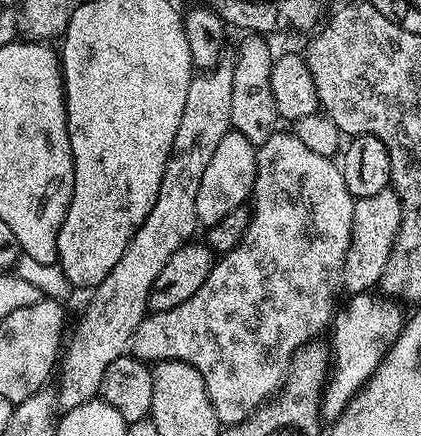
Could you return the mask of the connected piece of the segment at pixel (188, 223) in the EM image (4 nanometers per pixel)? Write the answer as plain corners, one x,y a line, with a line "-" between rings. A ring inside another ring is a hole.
223,61
218,67
192,78
189,97
185,97
185,113
181,113
181,125
177,125
171,159
161,181
161,193
149,217
145,217
141,229
137,229
125,253
121,253
121,261
117,261
109,277
90,292
91,304
83,311
79,332
72,341
70,338
62,354
57,403
63,411
72,411
77,405
85,405
99,395
105,369
109,369
117,357
128,354
137,325
141,325
144,315
148,314
147,298
149,289
153,289
153,281
157,281
157,273
161,273
165,261
169,261
169,257
173,257
173,253
194,236
191,234
197,228
197,185
201,185
205,165
209,165
221,137
231,130
229,105
233,98
233,71
234,66

